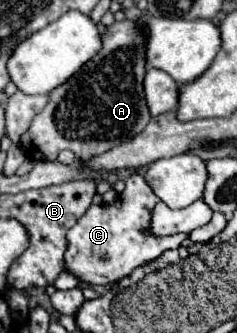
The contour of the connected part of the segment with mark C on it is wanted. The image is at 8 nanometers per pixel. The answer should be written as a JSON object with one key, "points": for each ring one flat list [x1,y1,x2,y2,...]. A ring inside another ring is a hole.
{"points":[[138,173,126,179,126,189,112,205,92,205,76,225,66,233,68,249,64,253,64,267,68,273,88,285,112,285,128,277,136,267,160,257,168,249,180,247,188,235,158,237,148,233,152,209,160,199,150,189,146,179]]}

